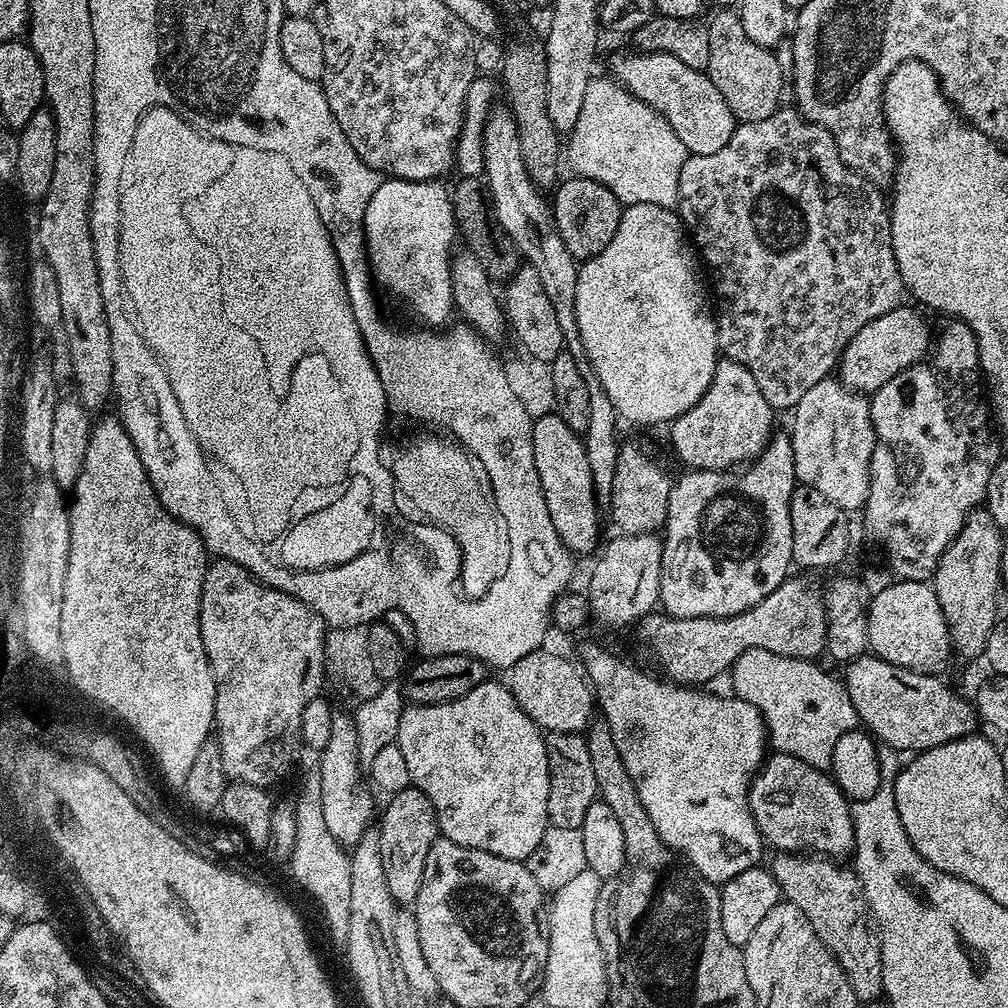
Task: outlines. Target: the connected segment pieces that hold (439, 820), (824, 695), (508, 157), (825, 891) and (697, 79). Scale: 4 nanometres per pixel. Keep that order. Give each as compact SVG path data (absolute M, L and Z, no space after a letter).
M489 678L483 684L474 686L474 690L470 690L470 694L457 700L448 700L445 704L414 704L405 707L402 718L398 722L395 744L400 747L402 755L406 758L406 766L410 770L412 784L419 788L422 794L426 794L426 798L430 798L436 815L436 827L443 839L458 842L458 846L470 846L478 850L486 850L495 856L524 862L527 861L528 856L534 853L535 847L538 846L549 827L546 802L550 794L550 770L544 745L546 736L541 728L524 713L522 706L518 706L518 702L514 702L507 686L503 683L495 684L494 680Z
M751 648L736 659L730 669L730 677L732 676L732 684L736 687L733 688L735 695L753 704L763 716L767 739L775 751L790 754L815 768L828 770L832 767L832 755L838 738L847 732L857 731L858 721L854 702L850 702L850 694L844 688L843 679L836 677L835 680L818 665L819 663L810 660L790 660L770 650Z
M508 110L495 112L493 111L485 119L483 129L484 171L482 176L486 181L488 195L492 202L492 212L496 216L496 221L502 226L502 230L506 230L506 234L514 242L514 246L519 250L521 257L538 273L538 279L541 280L542 287L545 288L546 295L550 298L550 306L554 306L554 315L558 317L558 326L562 326L564 347L572 355L574 362L578 362L578 370L582 373L582 379L586 381L586 386L590 390L590 422L582 434L582 439L586 450L586 459L590 461L590 478L594 484L596 503L600 506L608 506L612 503L614 466L618 466L621 441L616 440L618 417L614 410L614 402L610 402L606 390L602 390L602 382L598 382L598 374L594 374L594 366L590 366L590 362L586 358L582 334L578 332L574 300L574 290L578 286L578 274L580 273L578 261L570 254L570 250L566 250L566 242L562 242L562 234L558 234L556 219L552 216L551 203L547 199L544 201L545 193L536 187L536 183L527 173L526 164L523 162L522 146L519 145L519 130L516 128L515 118Z
M782 852L773 857L770 871L778 882L783 899L806 914L822 946L826 946L838 966L842 966L856 999L861 1002L881 999L884 983L880 938L870 919L868 903L855 871L819 854Z
M632 52L613 54L611 75L616 83L666 118L691 155L715 154L722 150L722 146L730 142L738 121L711 78L699 68L678 62L678 58L669 52Z

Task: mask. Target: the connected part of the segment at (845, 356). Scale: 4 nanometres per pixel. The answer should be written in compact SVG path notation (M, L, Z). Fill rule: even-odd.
M907 306L895 308L882 314L882 318L874 318L874 322L862 326L862 330L858 330L858 334L844 347L840 354L838 379L853 392L877 392L890 382L890 378L925 359L933 344L934 332L928 329L927 322L914 309Z

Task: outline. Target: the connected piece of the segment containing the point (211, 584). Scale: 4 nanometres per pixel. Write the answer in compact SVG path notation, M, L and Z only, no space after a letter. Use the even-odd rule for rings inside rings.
M219 558L213 559L208 565L204 581L202 582L202 598L200 599L200 629L202 630L202 646L208 655L208 661L212 663L212 673L216 679L216 701L214 702L214 739L220 746L220 765L224 775L229 781L237 784L249 784L258 786L265 790L272 790L275 784L280 784L292 772L296 759L302 753L302 741L300 738L300 727L302 726L302 710L316 696L321 695L325 690L326 681L325 659L324 659L324 637L326 625L322 617L308 607L304 602L296 600L288 593L279 592L274 588L257 580L238 562L230 562Z

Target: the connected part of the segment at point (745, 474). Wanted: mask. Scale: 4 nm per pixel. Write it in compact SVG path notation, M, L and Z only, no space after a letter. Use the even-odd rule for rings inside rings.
M773 435L764 453L756 457L747 466L739 470L725 470L722 472L701 472L699 470L685 471L681 480L677 479L672 485L668 495L668 517L664 519L662 529L662 543L664 557L662 558L662 578L660 579L660 604L663 611L670 616L682 618L702 618L703 616L737 616L750 610L766 594L770 594L783 580L789 579L788 568L793 567L792 562L792 531L790 530L790 498L792 492L798 487L796 471L794 470L794 446L791 435Z

